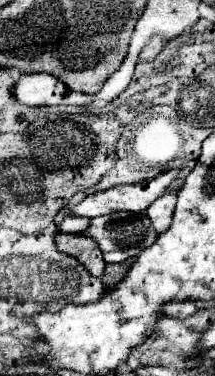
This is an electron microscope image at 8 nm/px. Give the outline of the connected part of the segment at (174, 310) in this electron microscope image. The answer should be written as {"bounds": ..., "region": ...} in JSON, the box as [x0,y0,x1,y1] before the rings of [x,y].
{"bounds":[164,301,196,319],"region":[[[194,301],[166,303],[166,305],[164,305],[164,313],[166,313],[168,317],[174,317],[174,319],[188,319],[190,315],[196,313],[196,305],[194,305]]]}

